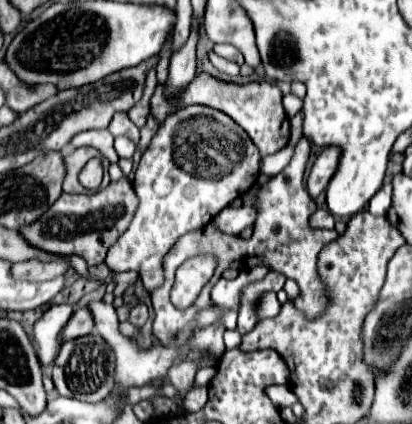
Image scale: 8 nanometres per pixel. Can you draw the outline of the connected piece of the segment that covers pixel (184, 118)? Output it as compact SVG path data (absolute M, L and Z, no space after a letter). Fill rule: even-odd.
M202 104L186 106L178 112L172 112L160 124L156 136L150 140L136 168L134 188L140 198L140 206L128 230L108 250L106 256L108 268L114 272L124 272L124 270L138 272L144 288L152 292L162 282L162 258L174 246L174 242L182 234L202 228L232 200L246 194L246 190L258 180L258 174L260 174L258 148L254 146L254 142L250 142L250 136L230 116Z

